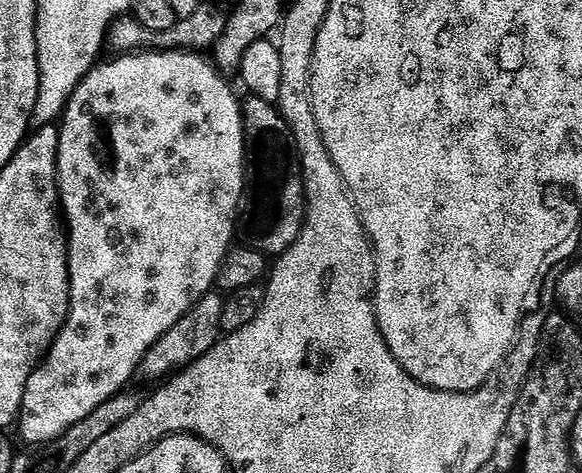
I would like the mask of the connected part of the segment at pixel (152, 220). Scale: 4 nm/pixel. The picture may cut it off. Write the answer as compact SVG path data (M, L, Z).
M165 49L162 51L131 51L126 55L119 55L116 61L104 60L102 63L96 64L91 73L77 87L77 91L73 91L73 95L69 99L67 109L63 112L61 120L58 122L59 127L59 158L55 164L55 176L59 182L59 205L61 206L62 216L65 218L65 236L67 239L67 270L69 271L69 283L71 284L71 302L69 303L69 311L67 312L67 322L63 325L63 330L55 336L55 342L51 344L51 348L45 354L45 360L40 363L37 368L29 375L29 383L25 387L25 395L23 402L19 408L19 420L17 422L17 430L31 445L46 446L48 441L57 439L69 427L73 427L73 423L81 423L81 419L85 419L85 415L89 415L89 411L93 411L93 407L101 407L101 403L105 403L105 399L109 399L113 395L124 392L128 388L127 385L131 381L131 376L134 373L140 372L143 364L143 356L151 350L153 343L157 343L157 339L161 339L161 335L165 335L165 331L169 331L169 327L173 327L173 323L177 323L177 319L181 319L189 312L205 294L212 292L216 288L219 279L219 269L223 266L223 261L227 254L233 248L233 242L237 237L237 222L239 219L239 202L243 200L243 191L245 188L245 162L247 159L247 142L245 140L245 130L243 127L243 107L240 98L235 98L233 90L227 86L227 81L222 72L210 60L207 61L206 56L200 55L195 51L184 51L181 49Z

